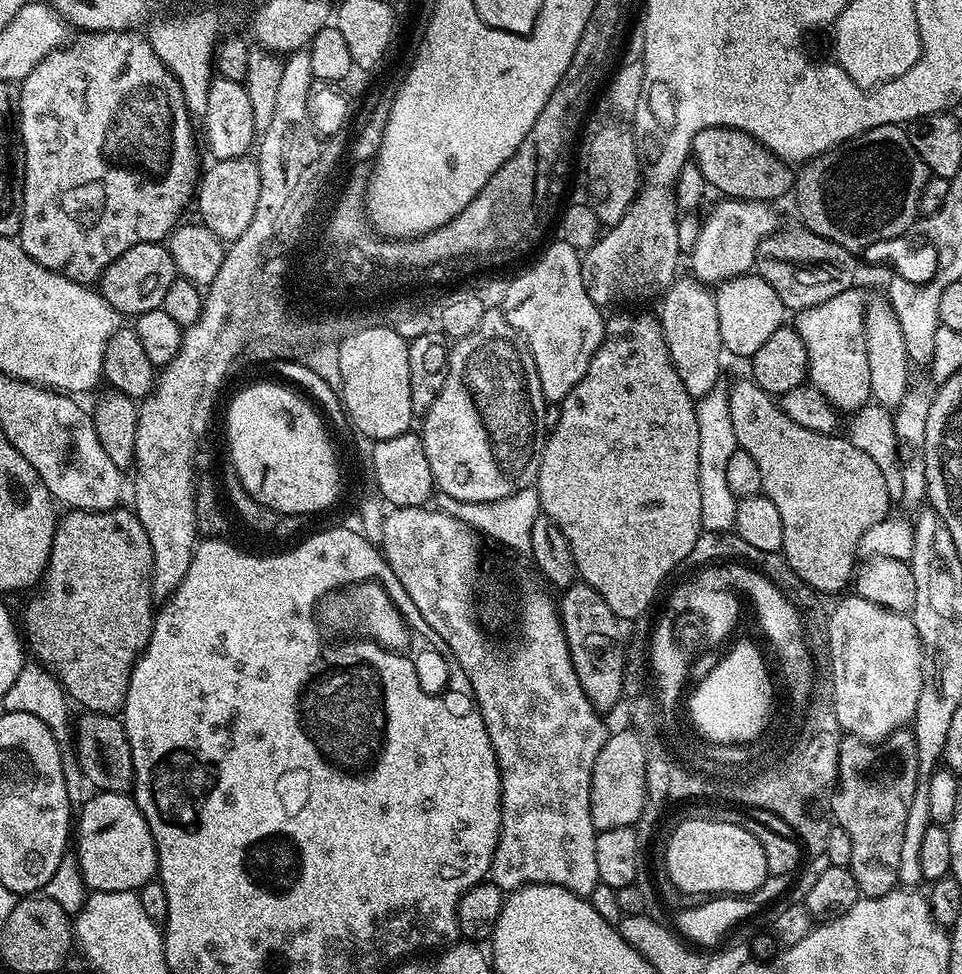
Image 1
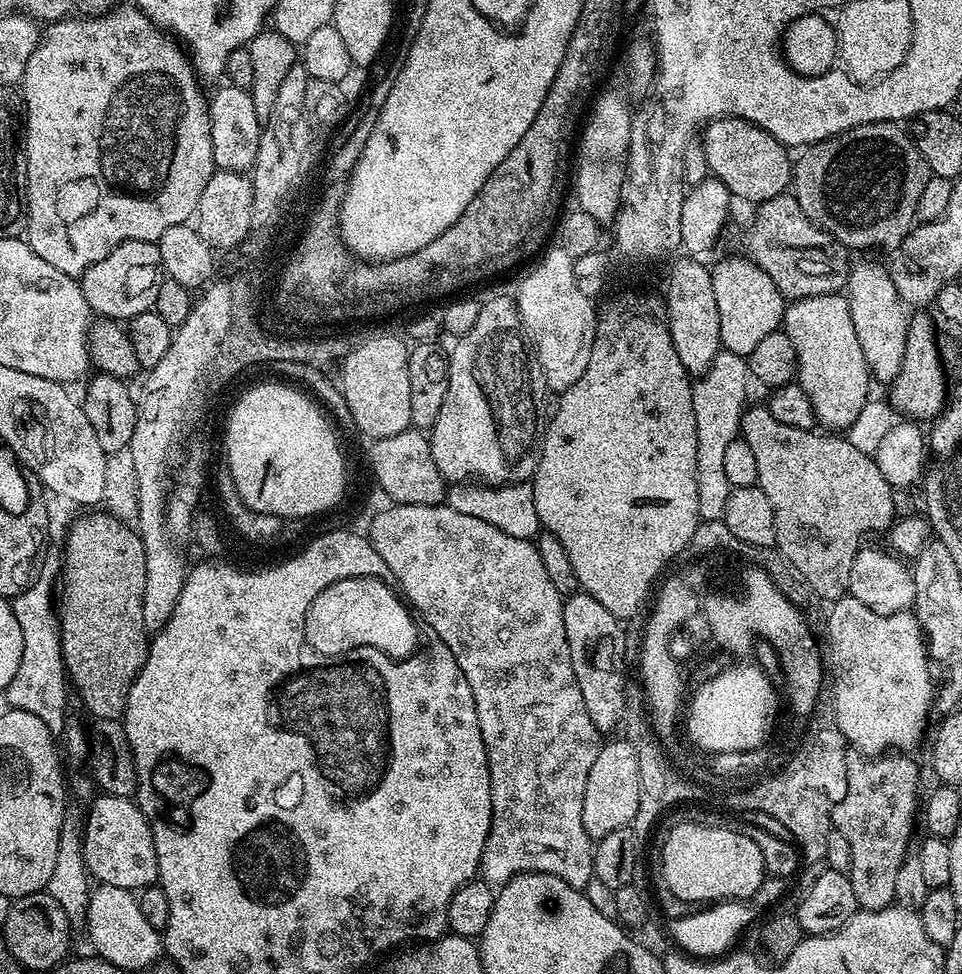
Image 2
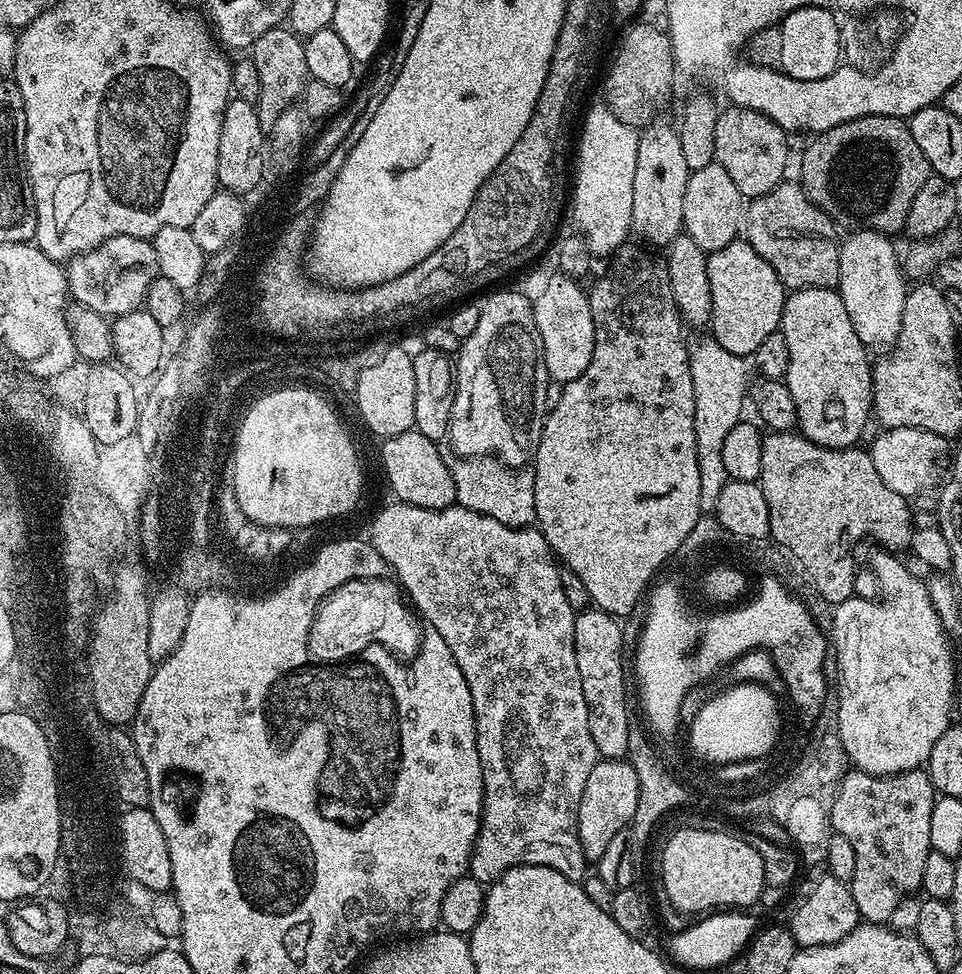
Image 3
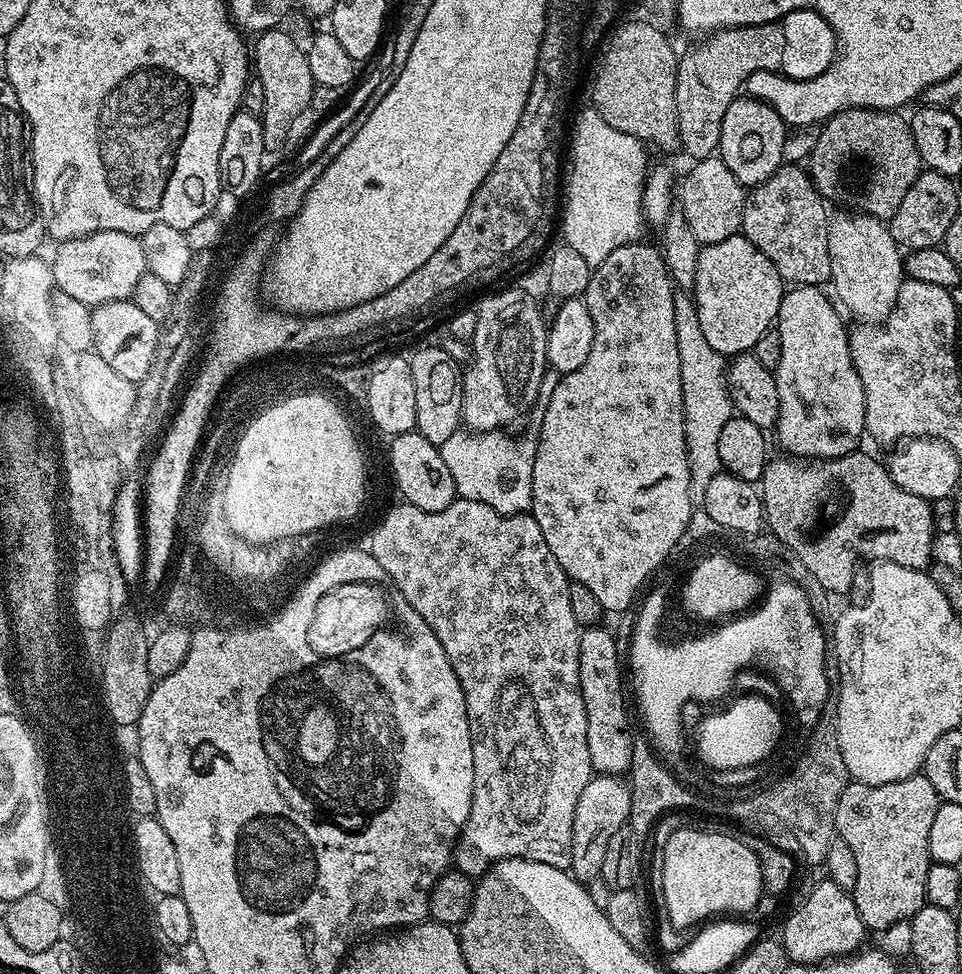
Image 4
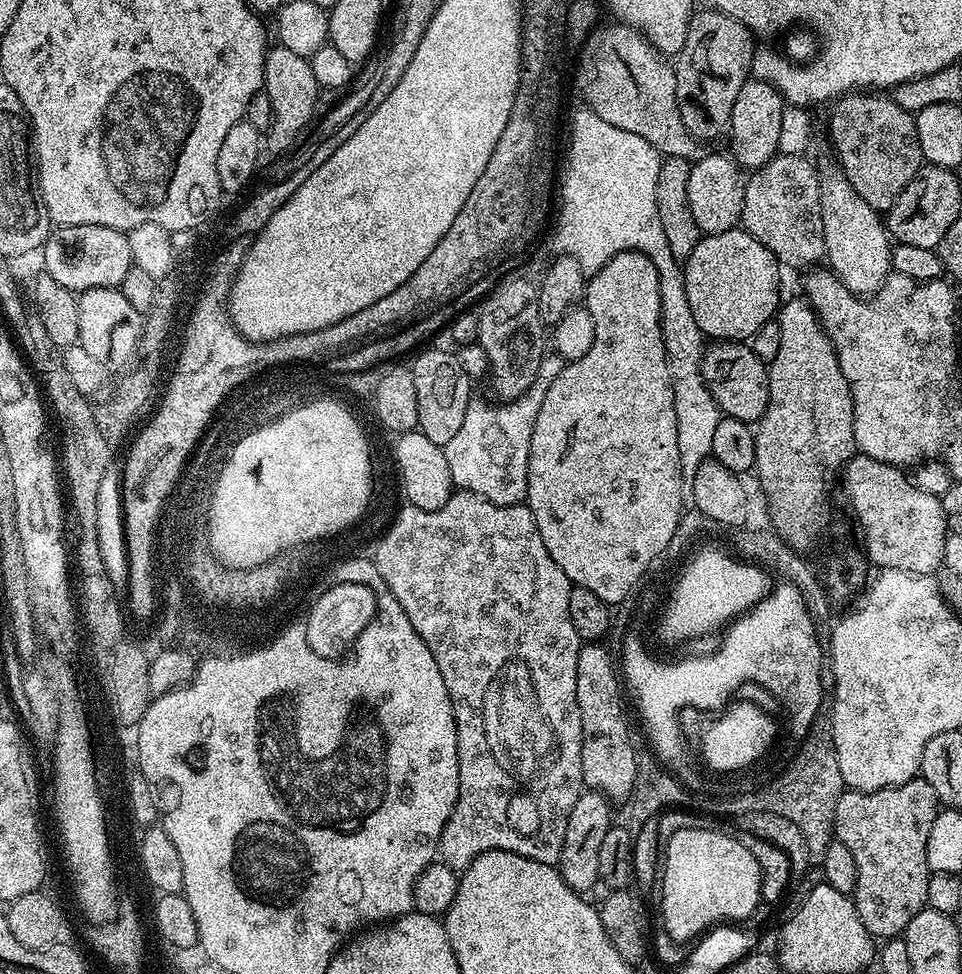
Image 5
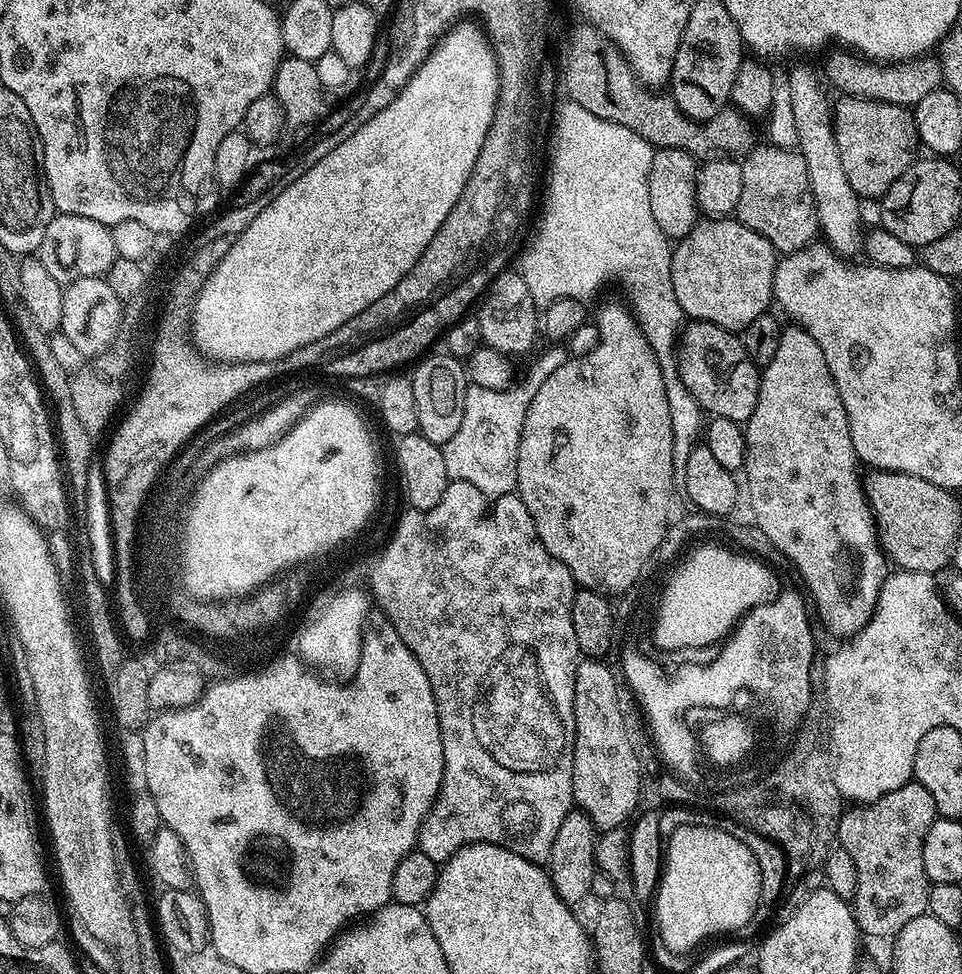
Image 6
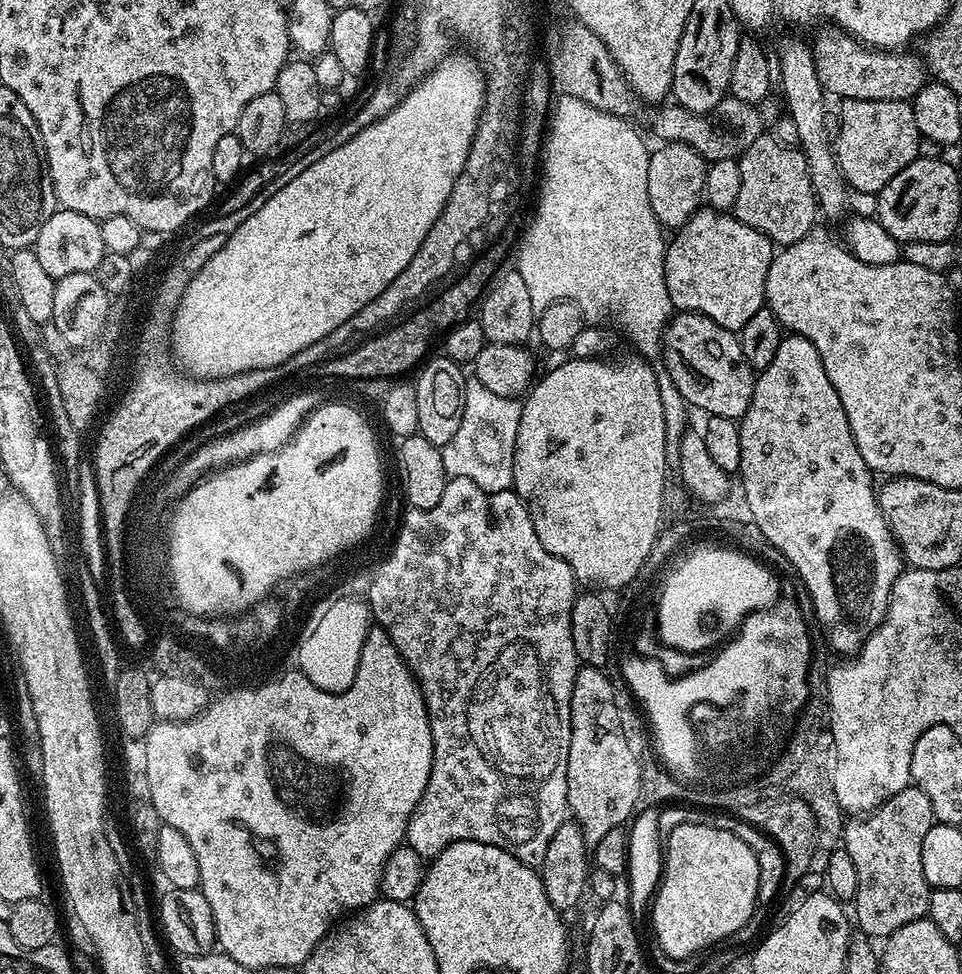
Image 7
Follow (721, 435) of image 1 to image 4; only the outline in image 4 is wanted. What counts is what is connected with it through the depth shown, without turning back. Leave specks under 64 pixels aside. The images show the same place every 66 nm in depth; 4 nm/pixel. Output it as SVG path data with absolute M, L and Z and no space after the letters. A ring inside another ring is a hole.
M691 299L676 301L676 333L678 334L678 356L682 366L682 386L684 387L684 429L686 430L686 450L692 471L693 489L703 490L710 486L714 477L721 475L718 458L718 438L722 426L730 422L734 415L734 393L730 387L730 368L726 357L718 354L702 334L698 326L696 305Z

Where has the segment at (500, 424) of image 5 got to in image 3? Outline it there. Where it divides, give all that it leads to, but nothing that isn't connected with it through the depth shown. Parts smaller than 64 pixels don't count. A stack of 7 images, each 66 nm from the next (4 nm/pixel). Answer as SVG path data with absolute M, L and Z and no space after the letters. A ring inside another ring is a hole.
M469 456L451 461L456 504L478 514L486 514L511 528L526 528L536 524L533 469L507 468L502 461L490 456Z

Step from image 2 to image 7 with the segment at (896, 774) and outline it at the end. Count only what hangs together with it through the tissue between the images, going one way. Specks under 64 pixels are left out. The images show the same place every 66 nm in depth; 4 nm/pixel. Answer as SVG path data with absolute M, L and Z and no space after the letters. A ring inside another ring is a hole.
M909 786L898 790L894 798L882 802L863 818L852 818L842 828L842 847L850 854L854 867L858 869L858 890L854 907L854 920L860 923L859 931L869 938L887 938L894 935L902 926L915 920L922 920L928 914L929 887L926 874L922 874L922 842L926 830L934 823L930 798L921 788Z

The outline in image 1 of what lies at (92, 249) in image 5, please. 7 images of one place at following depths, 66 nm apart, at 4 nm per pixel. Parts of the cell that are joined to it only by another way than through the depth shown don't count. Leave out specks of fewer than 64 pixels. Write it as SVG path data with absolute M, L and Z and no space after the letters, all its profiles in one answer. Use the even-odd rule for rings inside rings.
M163 243L139 244L130 246L126 254L122 254L104 271L98 281L98 291L106 303L114 306L118 313L135 318L163 305L166 290L178 278L174 258L168 253Z

